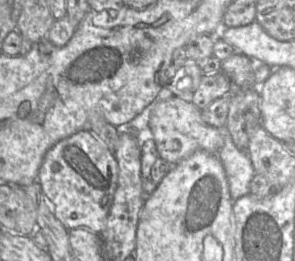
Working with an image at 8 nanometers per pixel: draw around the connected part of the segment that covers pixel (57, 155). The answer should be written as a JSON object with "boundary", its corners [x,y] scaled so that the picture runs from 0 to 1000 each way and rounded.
{"boundary":[[[271,502],[166,571],[132,651],[129,697],[183,824],[227,881],[281,874],[339,900],[386,766],[400,663],[386,586],[308,502]]]}

